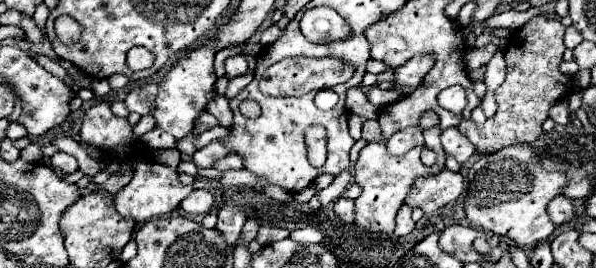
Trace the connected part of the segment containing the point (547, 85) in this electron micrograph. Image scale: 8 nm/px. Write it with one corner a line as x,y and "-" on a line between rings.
533,16
519,30
511,32
509,46
505,50
507,76
505,82
495,90
497,114
483,124
475,124
471,118
461,118
457,130
467,136
479,154
497,152
513,142
535,142
543,134
541,124
549,116
549,108
567,96
573,88
573,78
559,70
563,62
563,34
565,26
559,20

